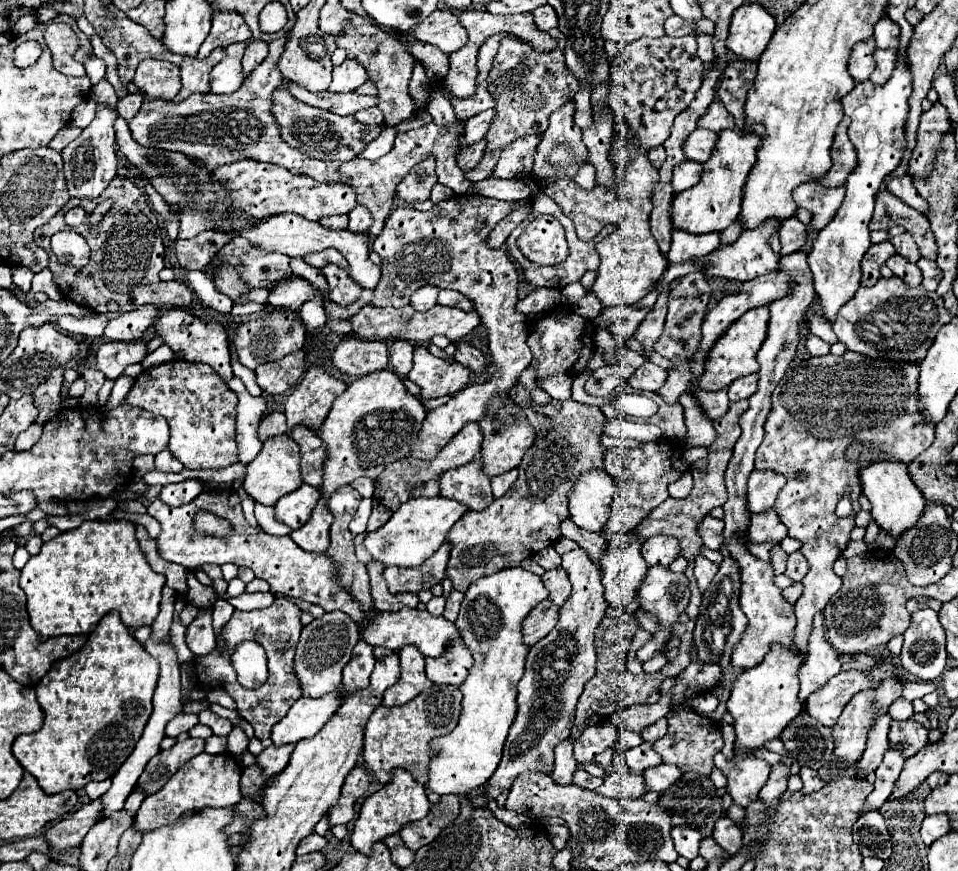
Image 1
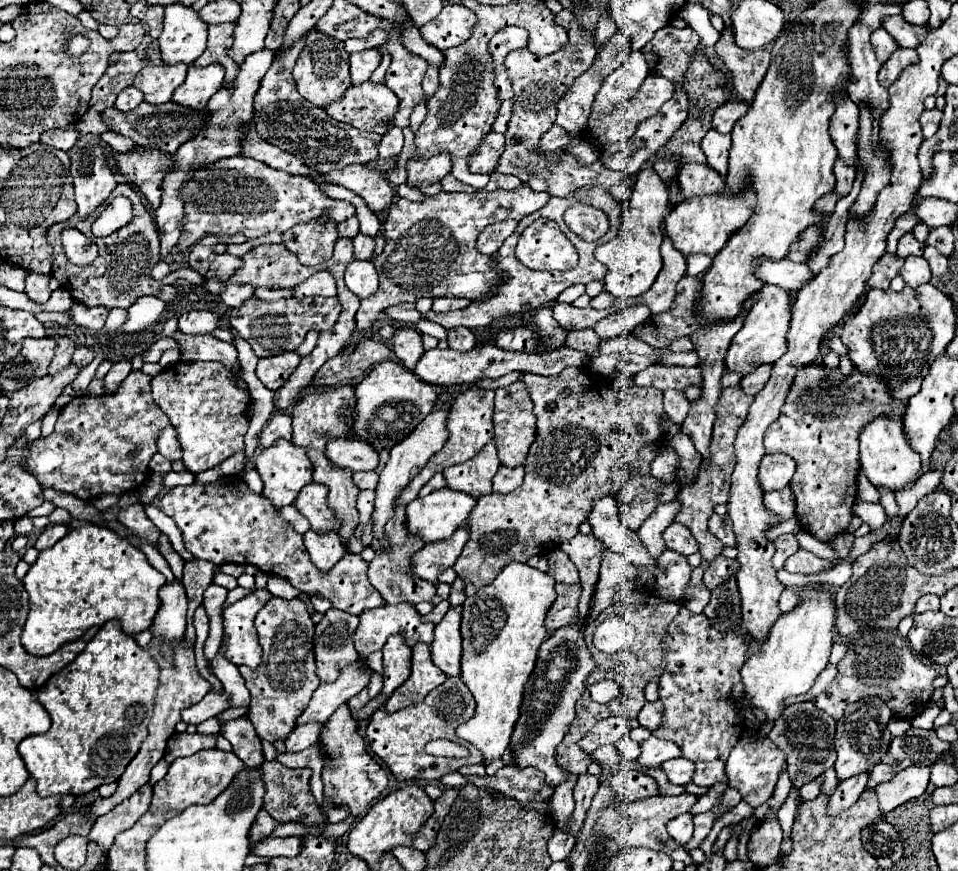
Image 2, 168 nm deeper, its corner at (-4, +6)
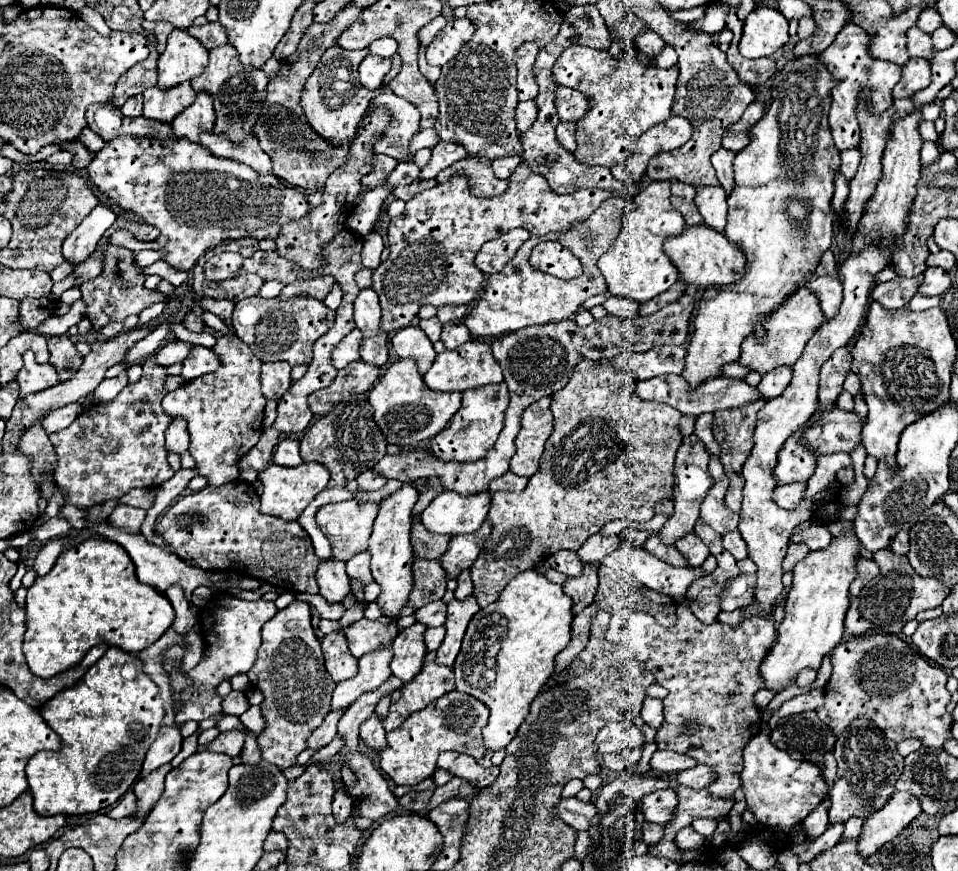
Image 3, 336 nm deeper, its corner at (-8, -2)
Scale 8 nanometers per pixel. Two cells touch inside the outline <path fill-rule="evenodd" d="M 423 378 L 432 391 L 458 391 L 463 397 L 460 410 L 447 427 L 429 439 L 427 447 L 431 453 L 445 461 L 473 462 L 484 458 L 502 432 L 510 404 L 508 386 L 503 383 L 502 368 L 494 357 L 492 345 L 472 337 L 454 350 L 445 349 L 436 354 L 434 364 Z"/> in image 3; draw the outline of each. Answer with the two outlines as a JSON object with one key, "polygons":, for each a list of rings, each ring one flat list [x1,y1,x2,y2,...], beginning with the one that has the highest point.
{"polygons":[[[474,337,454,350,445,349,436,354,434,364,426,371,423,378,426,386,437,392,464,392,504,381,502,368,494,357,492,345,477,341]],[[506,383,489,384,462,392,462,406,450,419,447,427,429,439,427,447,438,459,445,461,478,461,494,447,502,432,505,414,510,404]]]}

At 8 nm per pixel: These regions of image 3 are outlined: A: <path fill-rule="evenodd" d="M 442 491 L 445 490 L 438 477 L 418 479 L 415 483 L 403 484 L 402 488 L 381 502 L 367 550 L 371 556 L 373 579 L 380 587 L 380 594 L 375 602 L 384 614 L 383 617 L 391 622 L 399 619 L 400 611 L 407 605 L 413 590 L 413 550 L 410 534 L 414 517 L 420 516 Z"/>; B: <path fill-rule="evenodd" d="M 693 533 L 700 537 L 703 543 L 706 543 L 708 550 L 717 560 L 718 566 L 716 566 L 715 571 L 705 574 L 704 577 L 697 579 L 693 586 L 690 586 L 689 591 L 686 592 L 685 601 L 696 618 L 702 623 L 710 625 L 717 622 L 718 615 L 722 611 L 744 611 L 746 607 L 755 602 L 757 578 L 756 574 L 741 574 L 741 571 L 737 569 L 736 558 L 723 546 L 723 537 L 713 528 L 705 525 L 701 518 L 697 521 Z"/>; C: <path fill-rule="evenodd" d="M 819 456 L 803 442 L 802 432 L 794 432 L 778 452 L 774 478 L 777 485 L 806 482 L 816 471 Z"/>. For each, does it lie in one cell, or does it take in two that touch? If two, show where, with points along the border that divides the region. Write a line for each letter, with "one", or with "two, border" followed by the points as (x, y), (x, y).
A: two, border (414, 483), (413, 485), (417, 490), (417, 498), (411, 508), (411, 515), (413, 517)
B: two, border (740, 574), (732, 578), (725, 585), (720, 596), (720, 608), (722, 610)
C: one

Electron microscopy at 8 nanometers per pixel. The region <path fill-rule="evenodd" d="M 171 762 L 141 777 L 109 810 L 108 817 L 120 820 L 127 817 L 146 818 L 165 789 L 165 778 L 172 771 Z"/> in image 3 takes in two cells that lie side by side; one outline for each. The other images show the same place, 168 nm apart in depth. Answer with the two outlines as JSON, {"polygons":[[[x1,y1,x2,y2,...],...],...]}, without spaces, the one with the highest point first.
{"polygons":[[[171,762,165,763,146,777,137,780,132,788,137,797,137,814,134,817,146,818,150,810,154,808,155,803,162,795,163,789,165,789,166,775,172,771,172,768]],[[133,790,127,791,109,810,108,817,120,820,137,814,137,797]]]}

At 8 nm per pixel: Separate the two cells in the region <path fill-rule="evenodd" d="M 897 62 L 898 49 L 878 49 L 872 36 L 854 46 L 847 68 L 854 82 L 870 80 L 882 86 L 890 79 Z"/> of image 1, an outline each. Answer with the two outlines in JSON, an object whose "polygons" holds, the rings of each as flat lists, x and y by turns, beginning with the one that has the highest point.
{"polygons":[[[874,36,866,41,858,42,853,50,848,63,848,72,854,82,869,80,875,69,874,51,876,51]],[[876,48,874,51,875,69,869,77,874,85,884,85,894,72,895,64,898,62,898,49,886,50]]]}

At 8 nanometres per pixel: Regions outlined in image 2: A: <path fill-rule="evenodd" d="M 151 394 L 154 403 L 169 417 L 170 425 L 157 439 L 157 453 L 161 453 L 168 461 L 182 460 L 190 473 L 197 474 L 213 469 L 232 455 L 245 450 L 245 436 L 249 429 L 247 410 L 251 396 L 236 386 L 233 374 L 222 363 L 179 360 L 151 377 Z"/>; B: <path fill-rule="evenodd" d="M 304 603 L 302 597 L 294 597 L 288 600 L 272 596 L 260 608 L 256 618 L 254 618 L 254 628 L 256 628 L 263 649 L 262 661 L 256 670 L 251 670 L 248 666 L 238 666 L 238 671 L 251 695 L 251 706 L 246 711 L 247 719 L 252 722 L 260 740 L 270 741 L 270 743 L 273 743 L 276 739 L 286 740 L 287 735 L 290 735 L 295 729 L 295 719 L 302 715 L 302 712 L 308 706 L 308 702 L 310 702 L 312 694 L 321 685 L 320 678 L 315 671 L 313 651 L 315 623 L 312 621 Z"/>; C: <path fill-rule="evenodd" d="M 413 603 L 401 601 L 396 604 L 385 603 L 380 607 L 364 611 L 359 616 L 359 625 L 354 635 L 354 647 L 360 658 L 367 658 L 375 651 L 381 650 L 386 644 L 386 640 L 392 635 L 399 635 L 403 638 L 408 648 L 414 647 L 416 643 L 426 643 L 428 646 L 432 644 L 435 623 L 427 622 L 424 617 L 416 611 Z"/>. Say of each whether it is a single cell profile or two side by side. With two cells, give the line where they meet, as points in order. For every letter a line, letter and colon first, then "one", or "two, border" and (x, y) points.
A: two, border (170, 423), (176, 432), (177, 441), (181, 448), (181, 459)
B: one
C: one

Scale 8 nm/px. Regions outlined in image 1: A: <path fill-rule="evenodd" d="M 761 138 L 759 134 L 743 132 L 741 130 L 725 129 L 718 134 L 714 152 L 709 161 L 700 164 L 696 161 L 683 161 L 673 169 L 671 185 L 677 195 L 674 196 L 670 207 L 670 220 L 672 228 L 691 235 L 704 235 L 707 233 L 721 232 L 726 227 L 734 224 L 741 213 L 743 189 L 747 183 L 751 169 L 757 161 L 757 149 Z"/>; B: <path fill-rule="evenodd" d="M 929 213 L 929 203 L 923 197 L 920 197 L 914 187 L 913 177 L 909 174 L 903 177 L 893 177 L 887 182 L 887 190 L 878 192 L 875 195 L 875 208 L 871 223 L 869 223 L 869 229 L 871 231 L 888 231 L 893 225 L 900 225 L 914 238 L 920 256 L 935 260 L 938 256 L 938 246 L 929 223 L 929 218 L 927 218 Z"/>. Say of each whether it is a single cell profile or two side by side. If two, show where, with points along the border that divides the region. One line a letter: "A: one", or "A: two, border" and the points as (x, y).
A: two, border (703, 164), (700, 180), (690, 188), (682, 190), (677, 194)
B: two, border (886, 190), (889, 190), (903, 202), (926, 216)

